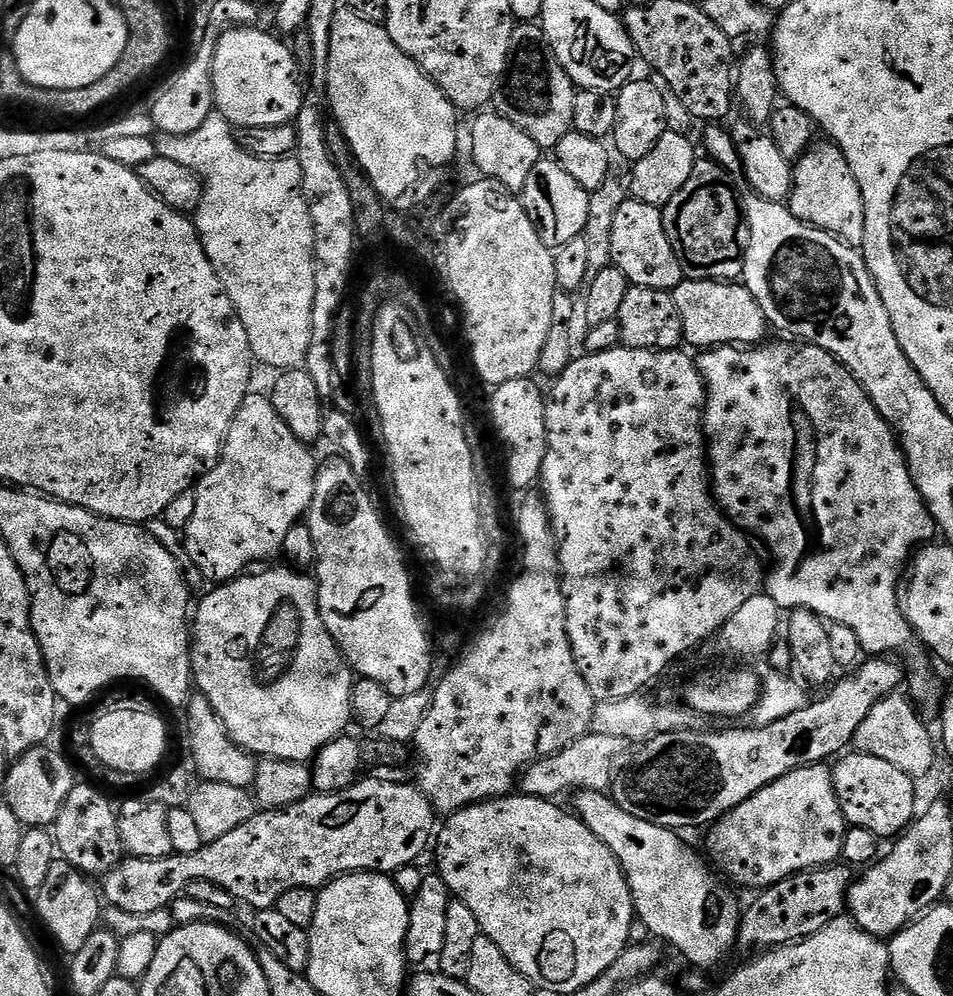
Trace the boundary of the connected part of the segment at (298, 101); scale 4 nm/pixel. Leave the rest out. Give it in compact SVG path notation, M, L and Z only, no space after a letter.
M233 26L219 33L220 42L215 43L214 62L212 63L215 111L219 115L225 116L229 124L236 128L291 124L295 121L299 108L303 104L306 88L303 83L300 85L302 72L296 67L296 59L291 47L279 35L269 32L263 32L260 26Z

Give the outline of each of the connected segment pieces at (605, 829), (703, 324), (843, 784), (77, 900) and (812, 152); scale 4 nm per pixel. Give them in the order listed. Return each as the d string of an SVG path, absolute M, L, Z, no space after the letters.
M580 792L577 797L575 815L591 830L594 838L598 838L612 851L622 866L624 877L630 886L632 905L636 907L635 919L644 923L645 930L652 935L649 937L677 948L692 963L693 969L709 970L708 968L718 967L727 958L728 951L731 953L735 949L740 933L742 904L736 901L735 894L731 892L733 889L713 871L703 855L700 857L680 837L683 835L679 831L654 826L654 822L626 814L626 810L622 810L622 806L618 806L608 792Z
M686 278L674 290L674 295L678 302L678 314L682 314L684 339L689 345L692 343L696 350L756 346L765 339L764 331L769 331L770 325L764 319L758 302L743 283Z
M853 751L852 756L848 755L841 755L832 768L832 785L845 821L851 827L870 830L878 838L899 837L918 815L917 781L897 766L870 754Z
M56 858L50 866L46 882L35 893L36 908L40 911L40 920L48 927L48 932L68 951L75 954L86 946L86 938L94 934L102 920L102 896L91 879L69 864L63 858Z
M831 142L823 143L813 143L812 147L795 161L792 169L792 192L786 203L794 218L818 230L829 232L851 248L859 249L866 234L866 210L858 178L854 178L850 162L846 162L840 147Z

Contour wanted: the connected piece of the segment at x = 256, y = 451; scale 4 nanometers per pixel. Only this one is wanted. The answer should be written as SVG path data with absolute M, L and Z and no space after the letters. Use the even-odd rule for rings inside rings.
M249 394L224 440L224 452L212 471L200 479L194 491L198 503L194 515L182 529L182 548L190 559L191 567L200 571L205 581L227 582L243 576L253 566L263 565L283 553L283 542L295 524L301 523L308 515L308 507L314 498L314 486L318 463L312 457L313 450L291 432L286 421L279 417L267 395Z

